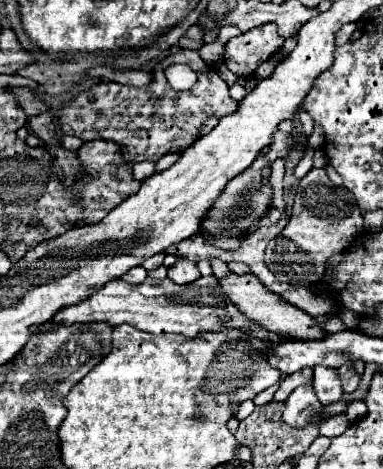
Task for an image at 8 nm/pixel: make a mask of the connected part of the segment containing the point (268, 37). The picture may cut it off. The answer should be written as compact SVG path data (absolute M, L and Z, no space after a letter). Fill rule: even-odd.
M276 24L256 26L228 40L224 64L238 76L250 76L258 64L266 62L282 46L282 42L284 38L278 36Z

